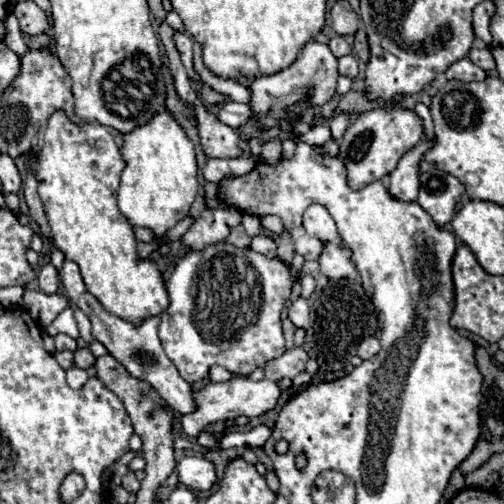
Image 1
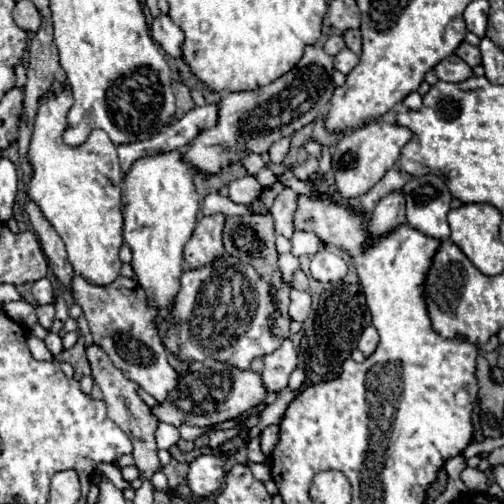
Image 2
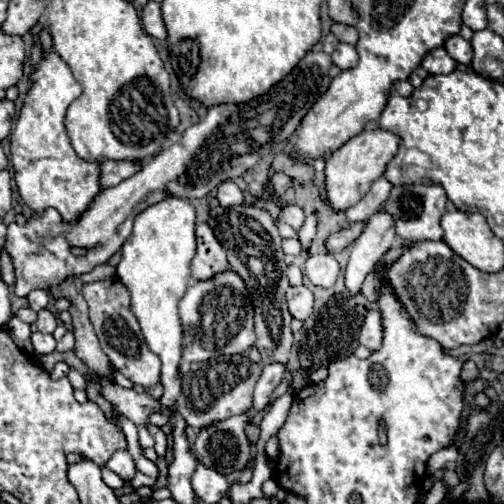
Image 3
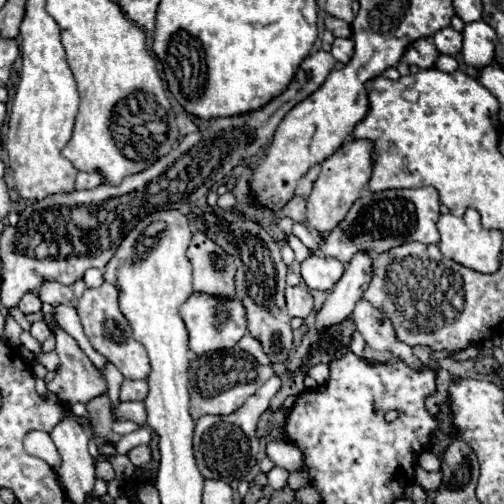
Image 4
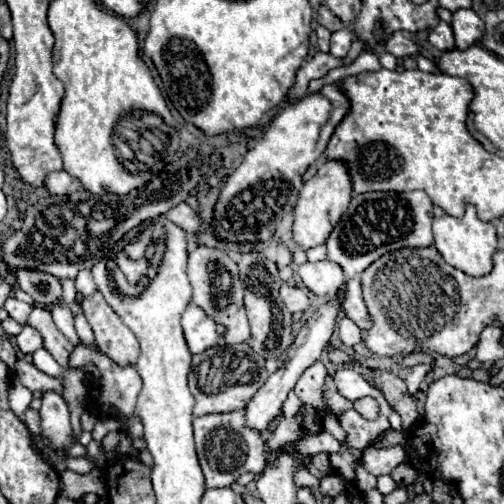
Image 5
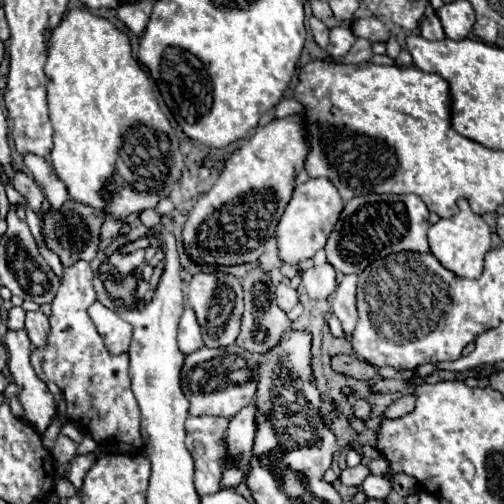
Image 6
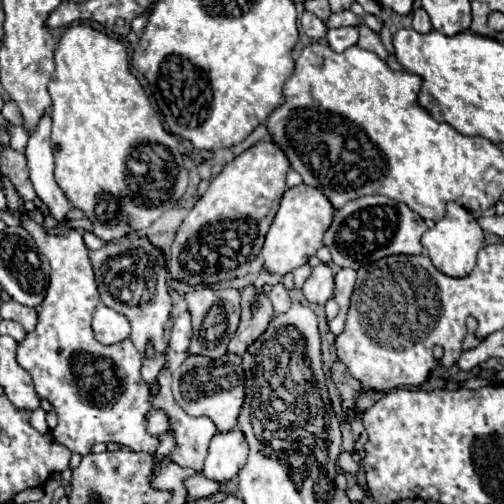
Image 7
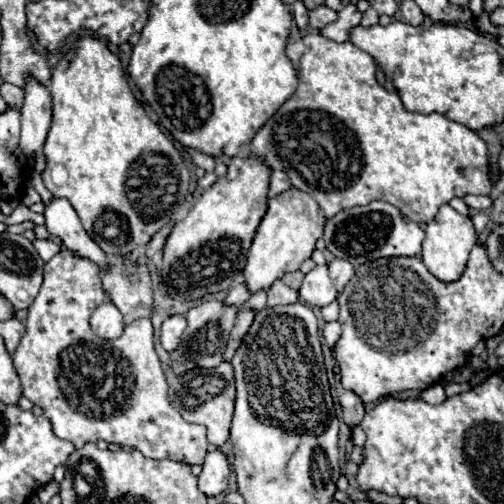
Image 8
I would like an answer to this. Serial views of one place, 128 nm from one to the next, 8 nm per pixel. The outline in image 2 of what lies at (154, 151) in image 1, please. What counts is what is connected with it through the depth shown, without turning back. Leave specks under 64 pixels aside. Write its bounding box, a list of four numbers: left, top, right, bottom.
[122,150,198,330]

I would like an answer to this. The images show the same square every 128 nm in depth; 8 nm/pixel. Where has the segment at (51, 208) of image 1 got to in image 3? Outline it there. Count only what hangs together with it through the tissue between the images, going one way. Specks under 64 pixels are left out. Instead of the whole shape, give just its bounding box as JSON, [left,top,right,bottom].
[10,50,100,222]

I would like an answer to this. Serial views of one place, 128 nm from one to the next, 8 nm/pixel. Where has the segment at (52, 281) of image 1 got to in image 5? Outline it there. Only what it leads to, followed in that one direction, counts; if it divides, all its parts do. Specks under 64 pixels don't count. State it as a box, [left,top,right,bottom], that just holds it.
[4,298,32,326]

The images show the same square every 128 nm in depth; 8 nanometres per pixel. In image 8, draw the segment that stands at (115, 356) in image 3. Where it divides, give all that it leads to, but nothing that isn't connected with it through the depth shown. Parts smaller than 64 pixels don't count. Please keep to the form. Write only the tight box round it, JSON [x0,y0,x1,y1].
[90,300,124,340]

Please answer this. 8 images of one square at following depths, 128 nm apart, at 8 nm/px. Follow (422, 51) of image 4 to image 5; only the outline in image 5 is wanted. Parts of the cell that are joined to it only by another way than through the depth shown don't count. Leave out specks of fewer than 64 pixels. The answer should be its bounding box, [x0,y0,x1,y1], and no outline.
[382,32,418,58]

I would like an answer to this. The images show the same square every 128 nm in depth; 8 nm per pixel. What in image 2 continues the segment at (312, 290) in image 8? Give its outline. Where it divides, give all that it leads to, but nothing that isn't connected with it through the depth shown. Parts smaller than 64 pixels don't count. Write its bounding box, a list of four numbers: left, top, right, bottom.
[310,250,346,282]

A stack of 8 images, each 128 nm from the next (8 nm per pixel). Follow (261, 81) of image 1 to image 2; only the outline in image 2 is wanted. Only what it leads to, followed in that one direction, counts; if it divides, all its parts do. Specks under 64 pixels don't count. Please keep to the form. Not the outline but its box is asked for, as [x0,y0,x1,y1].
[182,46,334,176]

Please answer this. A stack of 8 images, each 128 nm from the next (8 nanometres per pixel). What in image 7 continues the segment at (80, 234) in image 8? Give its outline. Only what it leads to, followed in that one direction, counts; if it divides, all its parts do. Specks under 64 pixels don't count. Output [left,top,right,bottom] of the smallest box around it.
[24,114,72,224]

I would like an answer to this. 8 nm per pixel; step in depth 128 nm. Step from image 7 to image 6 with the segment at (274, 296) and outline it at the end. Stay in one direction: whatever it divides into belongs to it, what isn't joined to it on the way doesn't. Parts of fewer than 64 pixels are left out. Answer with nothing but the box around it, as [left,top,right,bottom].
[276,284,298,312]

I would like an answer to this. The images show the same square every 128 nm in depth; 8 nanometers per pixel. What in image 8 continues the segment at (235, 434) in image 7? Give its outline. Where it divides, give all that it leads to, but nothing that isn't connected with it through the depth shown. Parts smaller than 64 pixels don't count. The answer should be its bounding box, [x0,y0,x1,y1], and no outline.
[198,448,230,496]

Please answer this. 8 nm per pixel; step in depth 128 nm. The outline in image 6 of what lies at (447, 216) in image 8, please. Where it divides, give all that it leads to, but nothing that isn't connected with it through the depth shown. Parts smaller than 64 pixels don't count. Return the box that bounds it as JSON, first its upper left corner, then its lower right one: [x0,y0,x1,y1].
[428,200,492,278]

